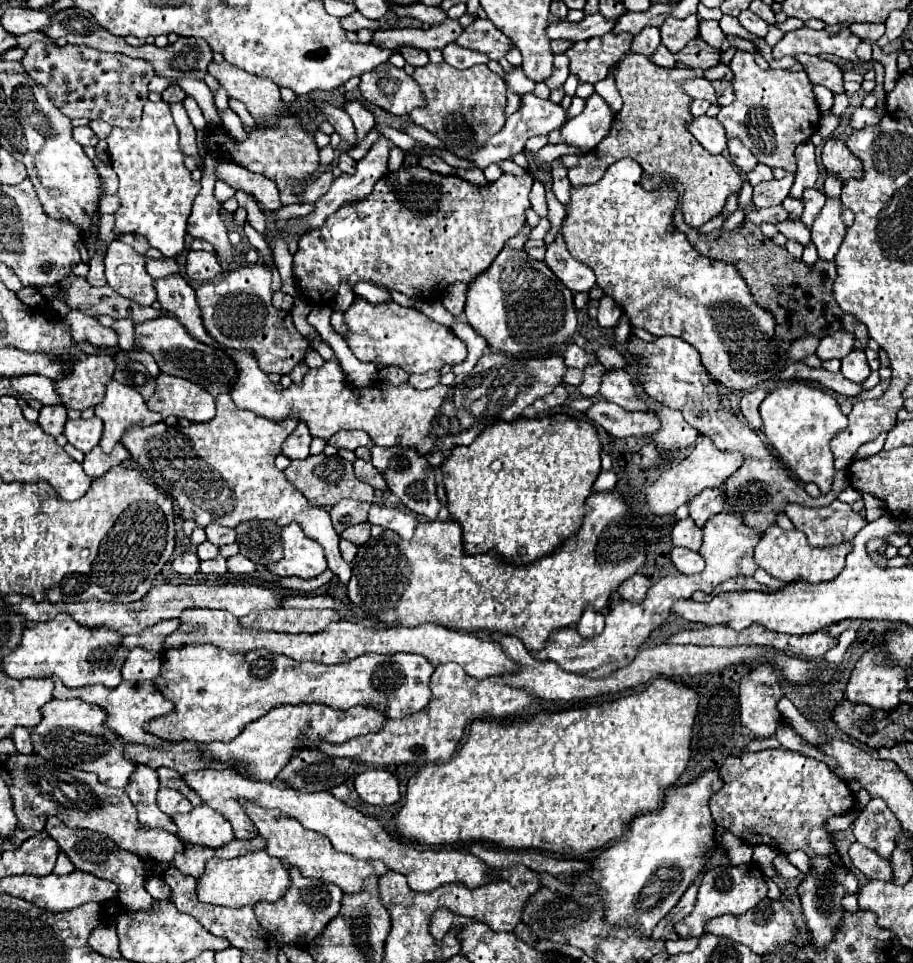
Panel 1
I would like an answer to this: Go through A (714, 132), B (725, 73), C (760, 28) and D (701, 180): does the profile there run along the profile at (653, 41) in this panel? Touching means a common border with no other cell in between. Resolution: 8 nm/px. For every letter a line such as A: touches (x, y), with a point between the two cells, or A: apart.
A: apart
B: apart
C: apart
D: touches (640, 54)

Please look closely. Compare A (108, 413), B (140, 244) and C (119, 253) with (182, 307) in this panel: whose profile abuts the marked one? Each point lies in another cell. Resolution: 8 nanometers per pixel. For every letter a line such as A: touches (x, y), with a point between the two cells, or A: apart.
A: apart
B: apart
C: touches (155, 289)

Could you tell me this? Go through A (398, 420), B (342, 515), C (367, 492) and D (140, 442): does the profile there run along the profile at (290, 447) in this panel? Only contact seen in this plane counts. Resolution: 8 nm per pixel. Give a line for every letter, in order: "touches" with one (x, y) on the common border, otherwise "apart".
A: touches (307, 427)
B: apart
C: touches (301, 459)
D: touches (289, 435)

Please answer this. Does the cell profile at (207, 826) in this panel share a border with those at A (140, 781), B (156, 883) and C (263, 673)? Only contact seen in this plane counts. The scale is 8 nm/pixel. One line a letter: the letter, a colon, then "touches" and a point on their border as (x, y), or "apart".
A: touches (175, 825)
B: apart
C: apart

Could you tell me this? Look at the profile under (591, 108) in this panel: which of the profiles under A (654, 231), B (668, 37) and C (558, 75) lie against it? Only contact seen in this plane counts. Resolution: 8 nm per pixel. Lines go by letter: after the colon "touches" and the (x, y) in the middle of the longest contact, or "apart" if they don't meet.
A: apart
B: apart
C: apart

